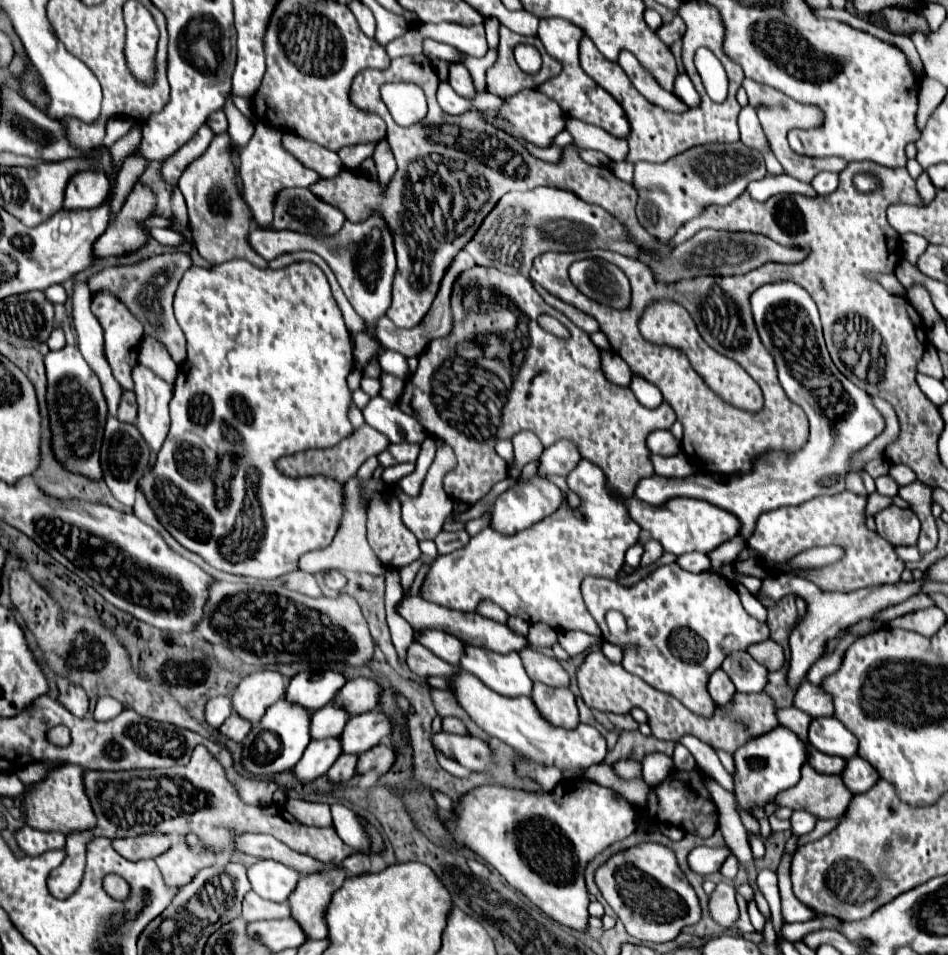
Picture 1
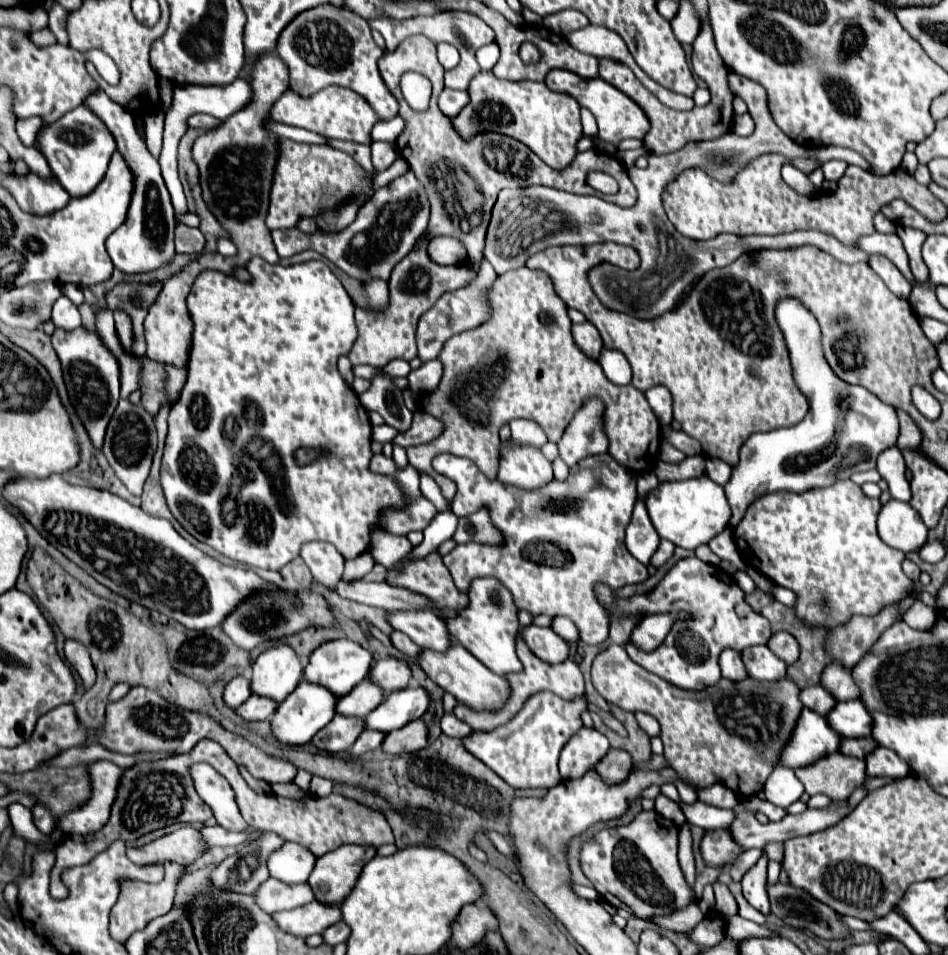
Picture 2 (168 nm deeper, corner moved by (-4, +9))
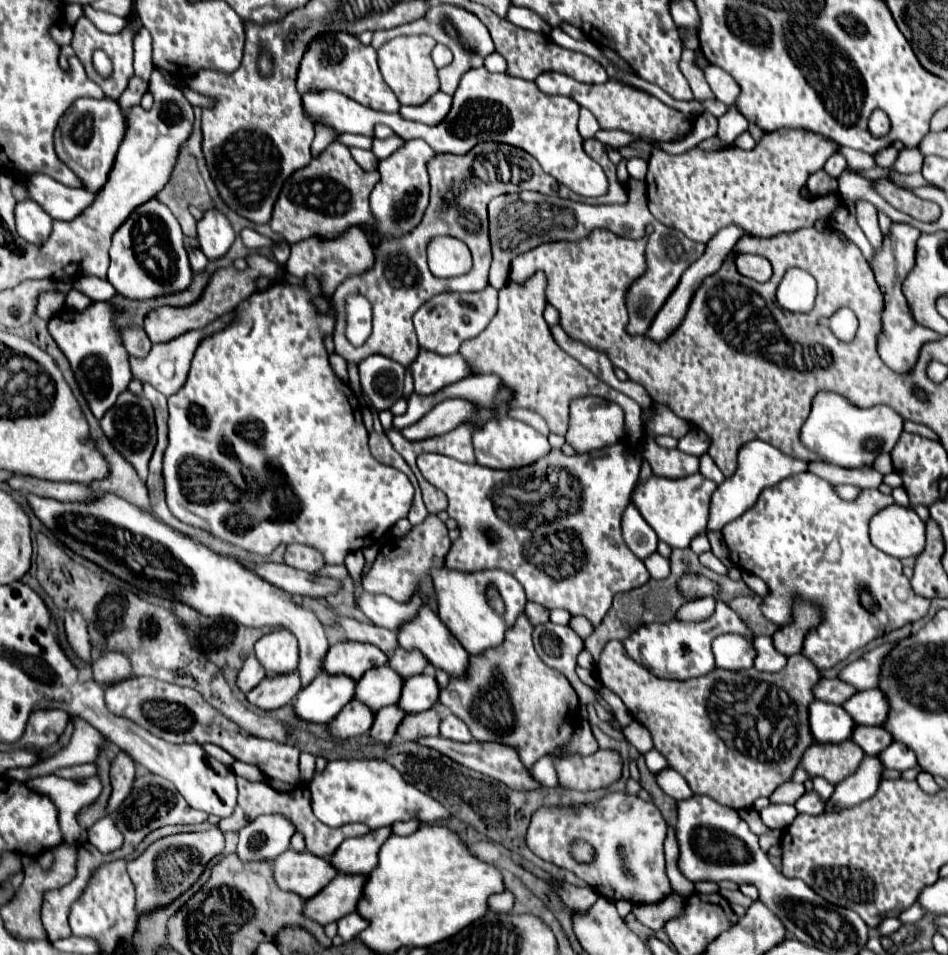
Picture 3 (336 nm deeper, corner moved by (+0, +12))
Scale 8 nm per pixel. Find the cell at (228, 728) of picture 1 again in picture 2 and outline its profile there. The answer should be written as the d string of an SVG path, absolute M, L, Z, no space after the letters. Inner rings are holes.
M251 695L241 707L237 707L237 715L243 717L245 721L267 721L277 709L277 703L267 699L267 697L259 697L259 695Z

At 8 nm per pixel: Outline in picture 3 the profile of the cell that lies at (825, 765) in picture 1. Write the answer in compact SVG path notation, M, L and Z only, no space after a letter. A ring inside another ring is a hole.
M857 726L851 738L865 750L867 756L877 756L893 742L891 732L883 726Z

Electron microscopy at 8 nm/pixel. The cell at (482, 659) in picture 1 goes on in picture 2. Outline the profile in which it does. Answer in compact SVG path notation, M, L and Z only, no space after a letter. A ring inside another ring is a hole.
M495 577L475 579L471 583L469 607L459 611L455 617L449 617L447 627L453 639L459 641L473 657L477 657L493 673L505 677L509 673L519 673L523 669L523 663L515 653L515 635L519 631L517 607L513 605L511 593Z

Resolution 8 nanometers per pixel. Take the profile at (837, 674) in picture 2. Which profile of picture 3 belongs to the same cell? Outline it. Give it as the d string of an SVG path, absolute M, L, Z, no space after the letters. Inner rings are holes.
M887 642L887 644L873 648L871 652L865 652L859 660L855 660L847 668L843 668L839 678L853 684L857 690L875 688L879 684L883 658L891 652L891 646L895 646L895 642Z

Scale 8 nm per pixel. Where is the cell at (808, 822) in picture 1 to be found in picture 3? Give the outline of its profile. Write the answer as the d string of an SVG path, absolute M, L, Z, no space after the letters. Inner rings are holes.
M819 776L813 780L813 784L815 784L813 788L821 794L821 798L825 798L825 800L827 800L827 798L831 798L831 794L833 794L833 790L835 790L835 786L833 786L833 784L829 784L825 778L819 778Z

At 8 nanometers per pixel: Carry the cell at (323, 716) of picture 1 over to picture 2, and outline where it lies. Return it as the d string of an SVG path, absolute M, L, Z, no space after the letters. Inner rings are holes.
M369 679L355 685L355 689L343 697L339 697L337 715L345 717L365 717L371 709L385 701L385 693L373 685Z

